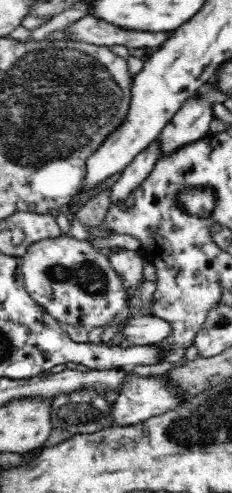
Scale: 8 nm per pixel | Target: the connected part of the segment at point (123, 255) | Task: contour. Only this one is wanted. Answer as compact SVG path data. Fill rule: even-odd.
M120 249L120 251L112 253L109 261L118 272L118 276L122 277L124 287L126 287L126 297L128 300L134 296L134 291L138 290L140 282L144 280L142 274L142 258L134 250Z

